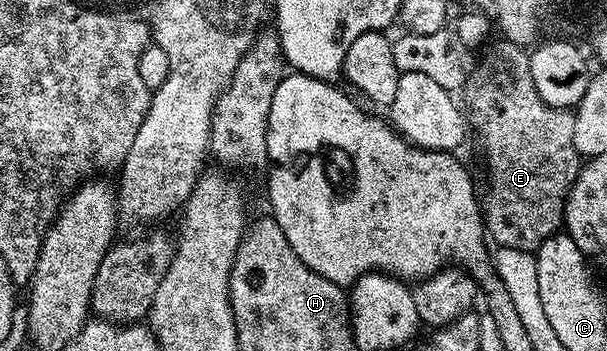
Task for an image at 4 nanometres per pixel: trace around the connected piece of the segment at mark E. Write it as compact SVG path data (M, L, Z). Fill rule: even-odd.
M498 39L489 50L481 57L481 62L477 66L468 70L463 86L465 93L464 104L467 106L467 117L471 122L471 129L477 132L477 141L481 144L481 149L485 152L485 169L489 172L489 194L483 197L483 220L488 236L492 244L503 248L517 248L521 250L536 251L547 238L553 236L562 228L565 219L565 200L569 198L571 187L575 179L581 173L583 158L575 151L575 119L573 109L556 109L543 99L539 99L539 91L535 91L535 79L531 79L531 63L529 62L530 50L523 45L517 45L514 41Z

